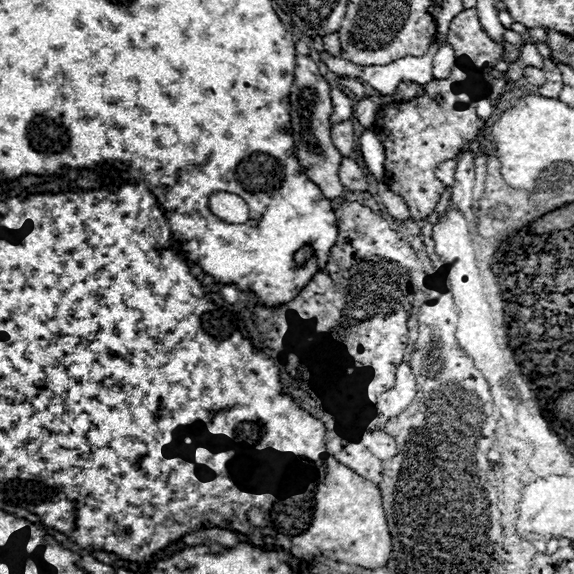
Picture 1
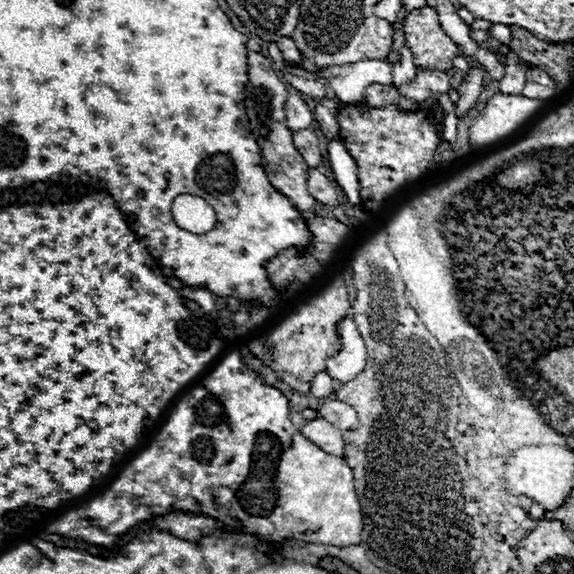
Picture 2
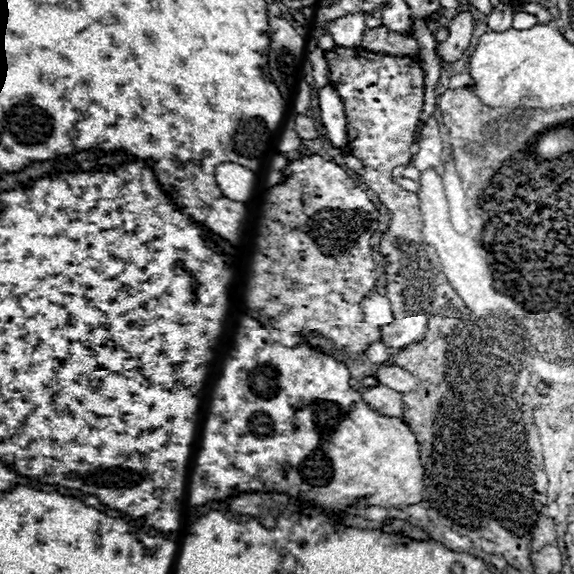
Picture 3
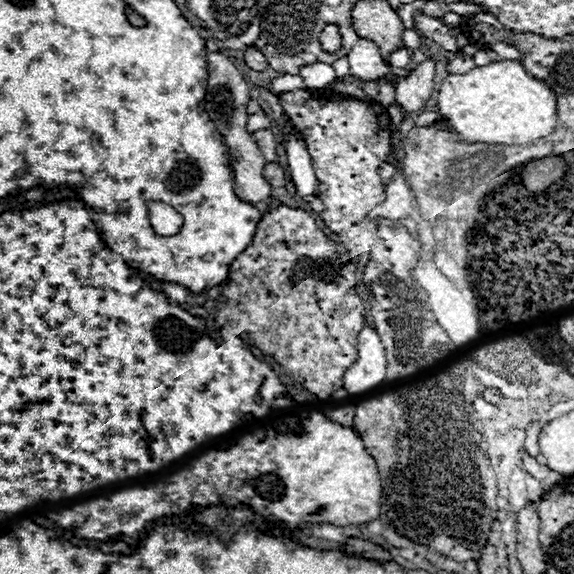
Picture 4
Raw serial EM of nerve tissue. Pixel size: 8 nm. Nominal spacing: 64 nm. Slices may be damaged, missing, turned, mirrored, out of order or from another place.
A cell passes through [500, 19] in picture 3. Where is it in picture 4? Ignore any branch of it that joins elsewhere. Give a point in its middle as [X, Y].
[460, 65]

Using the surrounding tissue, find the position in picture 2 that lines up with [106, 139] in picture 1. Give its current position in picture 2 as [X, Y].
[66, 151]

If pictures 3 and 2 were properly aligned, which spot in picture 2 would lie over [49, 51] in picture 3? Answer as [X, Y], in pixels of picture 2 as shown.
[26, 73]

